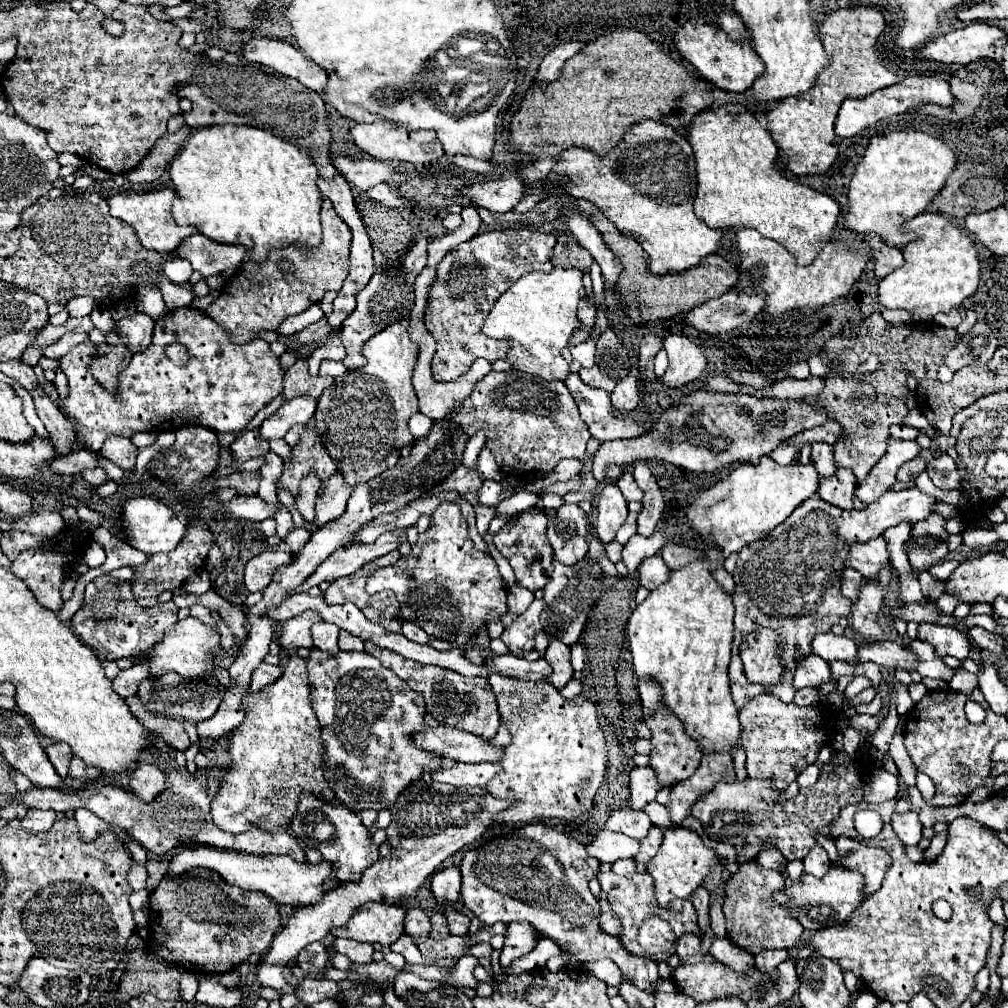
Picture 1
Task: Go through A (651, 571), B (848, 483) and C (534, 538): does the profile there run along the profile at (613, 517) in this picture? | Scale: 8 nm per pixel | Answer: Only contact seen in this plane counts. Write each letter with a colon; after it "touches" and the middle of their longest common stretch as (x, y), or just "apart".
A: apart
B: apart
C: apart

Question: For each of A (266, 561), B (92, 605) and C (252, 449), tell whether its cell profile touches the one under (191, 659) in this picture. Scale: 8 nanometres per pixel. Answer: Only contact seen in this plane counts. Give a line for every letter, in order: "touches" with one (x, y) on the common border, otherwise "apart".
A: apart
B: touches (160, 641)
C: apart

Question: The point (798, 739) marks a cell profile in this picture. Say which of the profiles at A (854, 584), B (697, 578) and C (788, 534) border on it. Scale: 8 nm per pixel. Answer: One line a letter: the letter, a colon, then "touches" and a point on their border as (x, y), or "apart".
A: apart
B: touches (740, 727)
C: touches (770, 693)

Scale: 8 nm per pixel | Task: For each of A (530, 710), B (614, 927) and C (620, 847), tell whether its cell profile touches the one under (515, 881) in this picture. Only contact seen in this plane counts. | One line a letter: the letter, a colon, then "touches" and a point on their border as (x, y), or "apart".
A: touches (534, 821)
B: touches (602, 929)
C: touches (591, 855)

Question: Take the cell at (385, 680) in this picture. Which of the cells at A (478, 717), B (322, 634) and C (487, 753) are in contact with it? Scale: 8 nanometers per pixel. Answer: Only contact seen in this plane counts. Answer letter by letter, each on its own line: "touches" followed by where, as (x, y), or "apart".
A: touches (398, 677)
B: touches (326, 652)
C: touches (421, 748)

